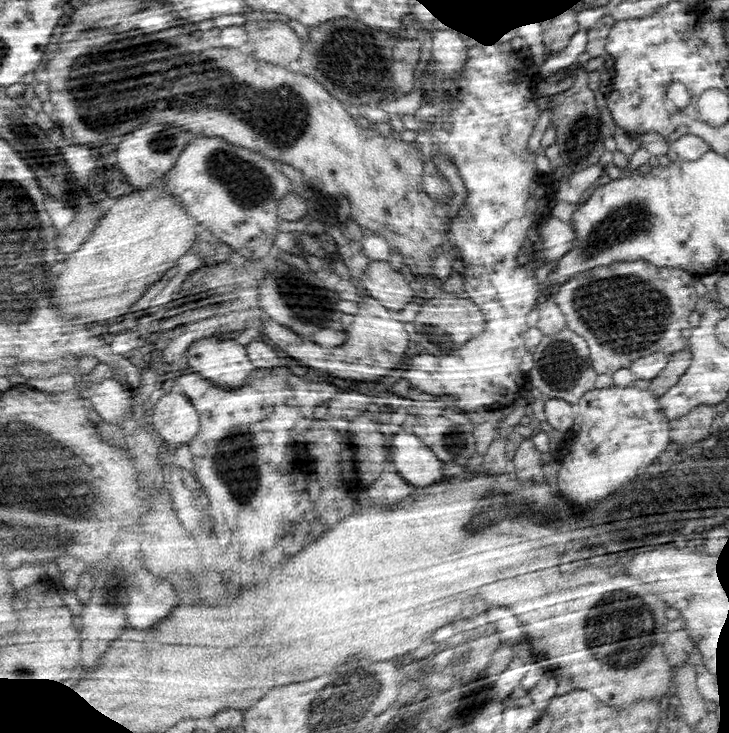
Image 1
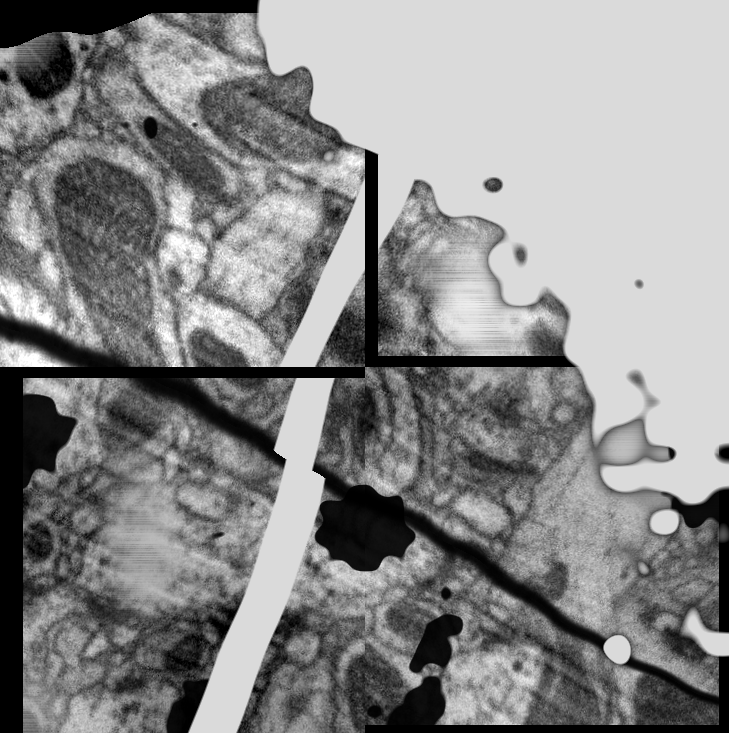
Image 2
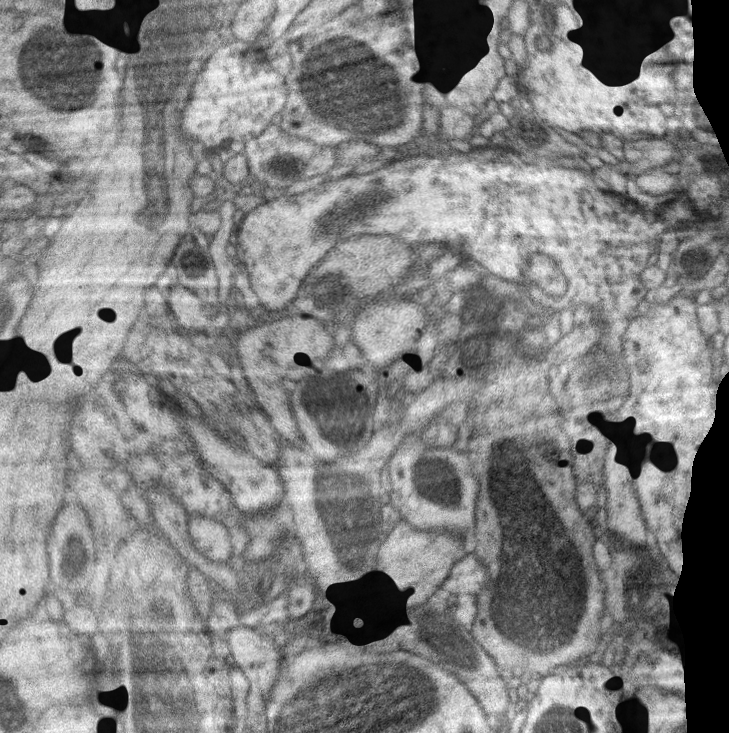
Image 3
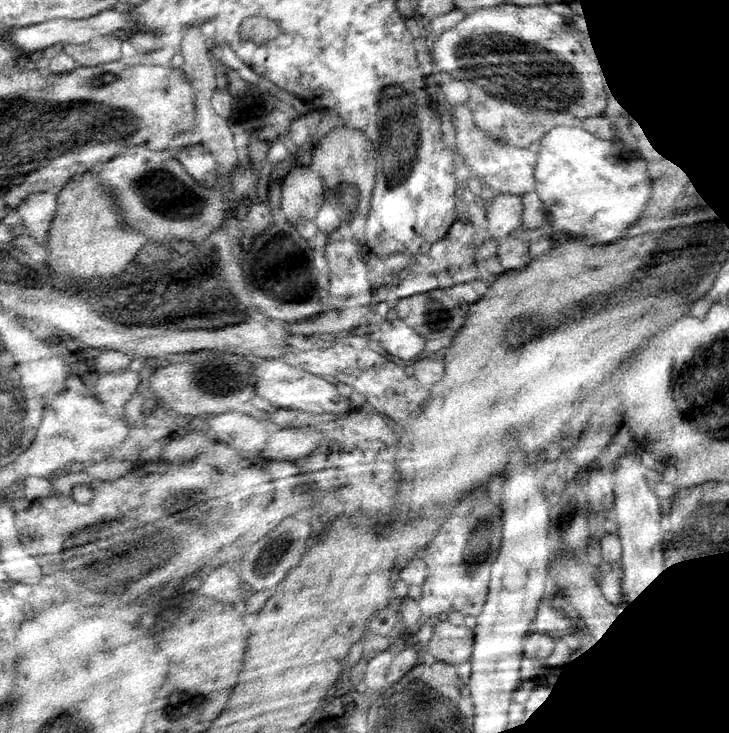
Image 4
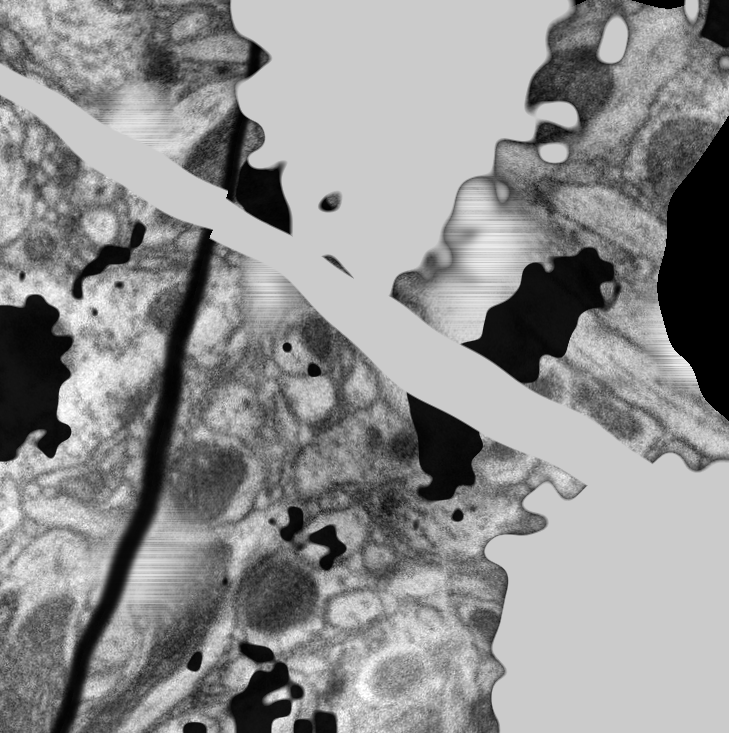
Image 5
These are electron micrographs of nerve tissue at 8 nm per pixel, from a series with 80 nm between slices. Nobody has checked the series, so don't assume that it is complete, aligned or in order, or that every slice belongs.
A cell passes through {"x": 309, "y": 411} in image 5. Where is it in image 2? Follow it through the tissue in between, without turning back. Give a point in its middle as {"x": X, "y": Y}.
{"x": 482, "y": 513}

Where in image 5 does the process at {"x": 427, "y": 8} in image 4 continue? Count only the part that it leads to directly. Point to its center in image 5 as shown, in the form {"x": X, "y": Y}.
{"x": 100, "y": 227}

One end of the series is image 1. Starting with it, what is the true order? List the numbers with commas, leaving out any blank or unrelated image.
1, 2, 3, 4, 5

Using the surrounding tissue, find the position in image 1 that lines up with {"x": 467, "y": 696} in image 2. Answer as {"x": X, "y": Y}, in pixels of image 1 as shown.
{"x": 617, "y": 407}

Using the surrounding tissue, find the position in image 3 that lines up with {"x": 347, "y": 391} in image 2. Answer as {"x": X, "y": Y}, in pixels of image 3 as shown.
{"x": 373, "y": 464}

